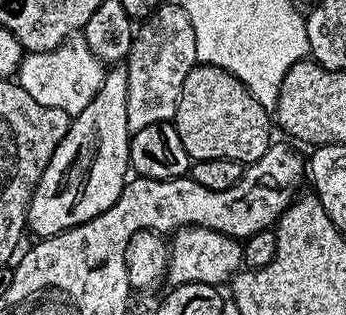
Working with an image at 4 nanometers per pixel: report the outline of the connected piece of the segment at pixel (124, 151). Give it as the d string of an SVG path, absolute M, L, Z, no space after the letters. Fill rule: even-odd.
M114 64L107 69L104 84L100 84L100 92L96 92L92 104L73 115L64 140L60 140L56 152L52 152L52 160L48 160L48 168L44 168L44 176L40 176L36 184L26 213L29 233L39 239L51 238L100 216L100 212L108 212L128 181L131 133L128 128L128 72L125 65Z

